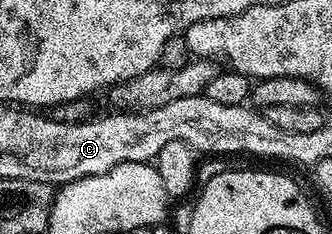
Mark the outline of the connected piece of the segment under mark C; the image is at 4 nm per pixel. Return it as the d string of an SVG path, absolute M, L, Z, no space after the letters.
M203 94L174 99L164 106L137 112L115 112L82 124L74 124L78 122L70 120L61 124L58 120L45 120L42 116L19 114L16 117L17 158L23 165L25 179L53 182L58 186L81 177L106 173L112 166L128 161L153 161L169 141L176 140L185 140L195 151L204 152L202 154L228 156L230 152L246 149L258 156L302 166L302 156L294 156L294 152L282 152L282 148L278 148L279 126L274 130L274 136L254 136L254 132L246 132L246 128L242 128L242 120L238 120L238 112L243 107L220 106Z

